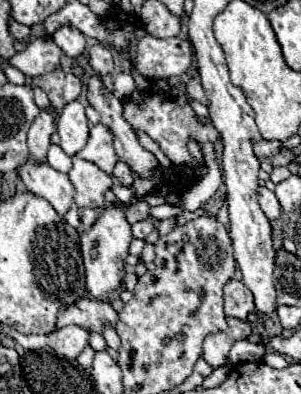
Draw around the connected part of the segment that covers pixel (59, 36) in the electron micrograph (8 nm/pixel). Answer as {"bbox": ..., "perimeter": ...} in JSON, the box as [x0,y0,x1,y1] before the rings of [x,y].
{"bbox":[51,27,85,59],"perimeter":[[[61,27],[61,29],[57,29],[57,33],[51,35],[51,39],[71,59],[81,57],[83,51],[85,51],[85,35],[83,33],[77,33],[77,29]]]}

